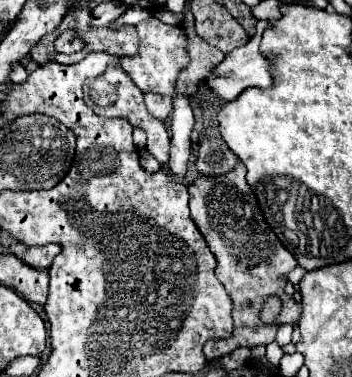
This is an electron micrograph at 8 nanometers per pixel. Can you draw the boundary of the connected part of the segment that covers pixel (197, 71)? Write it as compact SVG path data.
M183 27L183 31L187 31L191 63L179 73L177 87L183 87L183 93L195 93L199 85L209 77L209 73L223 61L223 53L203 43L203 39L195 35L193 27Z

